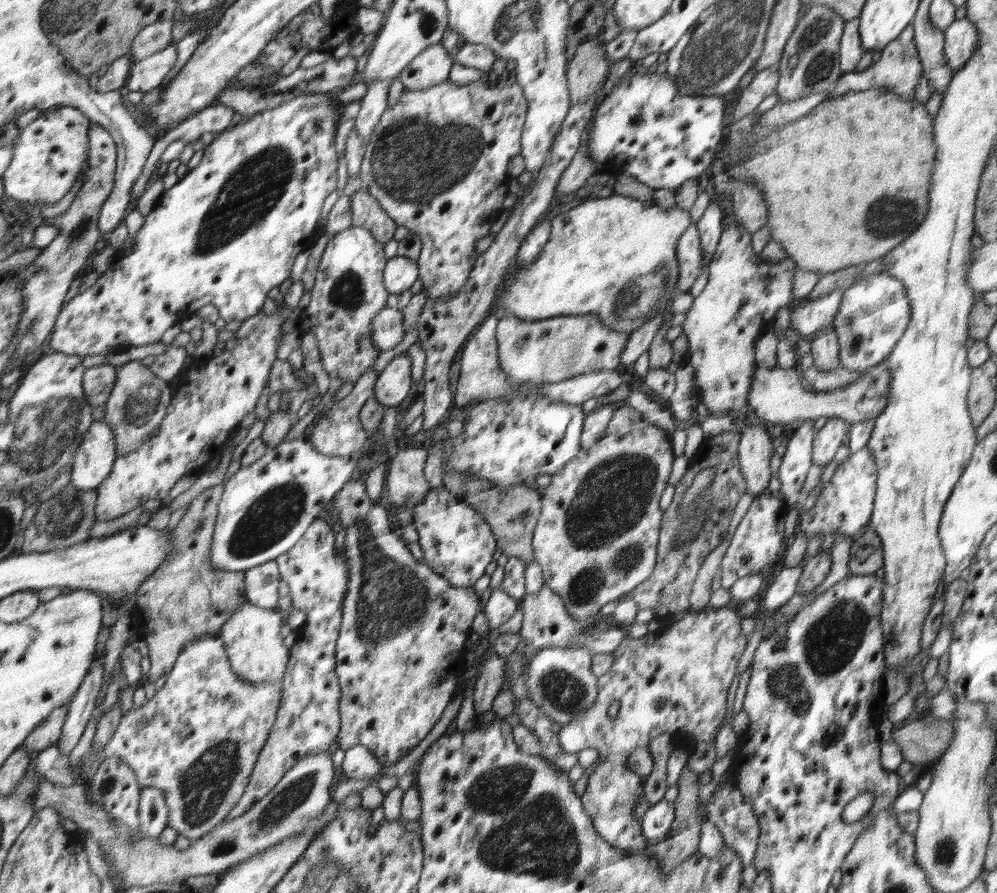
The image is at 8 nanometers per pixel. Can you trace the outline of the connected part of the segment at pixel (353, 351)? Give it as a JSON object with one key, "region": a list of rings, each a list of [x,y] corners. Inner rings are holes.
{"region":[[[350,227],[336,234],[324,250],[310,302],[294,327],[302,334],[315,334],[323,369],[331,380],[344,379],[355,385],[378,356],[371,339],[371,322],[388,300],[388,291],[382,284],[386,262],[382,243],[364,227]]]}

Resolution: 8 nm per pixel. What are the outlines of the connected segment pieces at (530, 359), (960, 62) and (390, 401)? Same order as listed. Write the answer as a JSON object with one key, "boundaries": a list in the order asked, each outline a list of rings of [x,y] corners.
{"boundaries":[[[[595,314],[560,315],[535,321],[502,315],[497,322],[497,355],[500,368],[514,384],[552,384],[596,371],[619,370],[619,356],[631,334],[613,330]]],[[[969,18],[955,19],[944,31],[944,54],[950,74],[962,70],[977,51],[979,32],[977,26]]],[[[397,355],[394,359],[382,370],[375,382],[374,388],[374,398],[382,403],[386,408],[390,406],[398,406],[406,394],[410,392],[410,388],[415,388],[410,386],[410,366],[413,366],[412,360],[410,360],[406,355]]]]}

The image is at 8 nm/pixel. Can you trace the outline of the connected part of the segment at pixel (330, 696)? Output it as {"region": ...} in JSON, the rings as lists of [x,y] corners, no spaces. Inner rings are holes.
{"region":[[[324,519],[312,523],[312,532],[296,543],[288,556],[280,555],[277,562],[281,580],[288,583],[291,609],[300,609],[307,614],[299,628],[296,642],[292,646],[292,660],[288,662],[283,676],[283,700],[276,716],[275,727],[270,732],[267,744],[257,760],[251,776],[247,794],[225,821],[246,814],[279,783],[279,780],[312,754],[326,752],[340,730],[338,698],[342,698],[342,686],[338,686],[338,675],[334,671],[336,632],[341,631],[344,598],[348,592],[347,560],[345,554],[336,550],[334,534]]]}

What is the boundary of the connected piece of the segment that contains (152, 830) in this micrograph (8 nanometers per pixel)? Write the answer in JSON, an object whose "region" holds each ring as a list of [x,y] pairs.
{"region":[[[145,788],[140,803],[142,832],[148,837],[158,838],[171,826],[171,808],[167,794],[161,788]]]}

